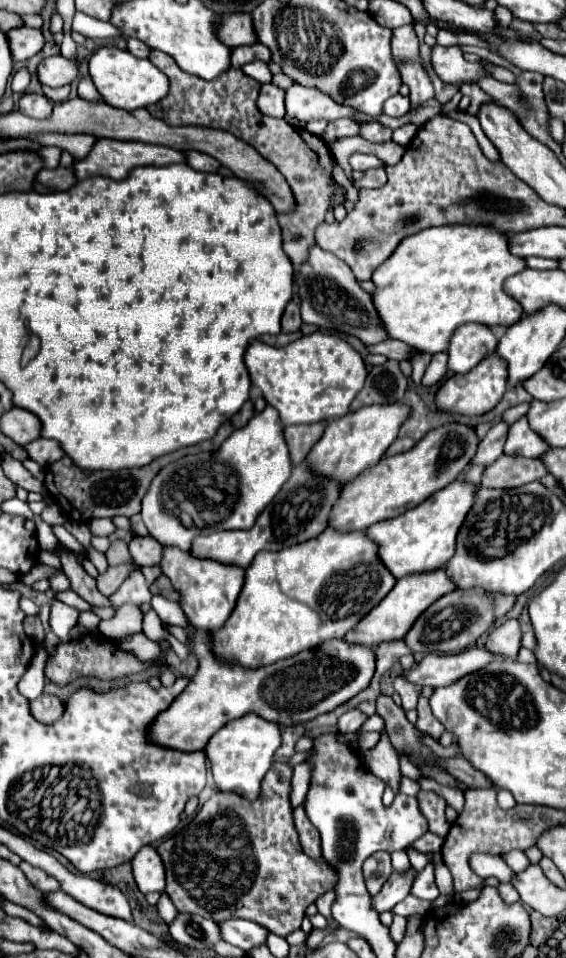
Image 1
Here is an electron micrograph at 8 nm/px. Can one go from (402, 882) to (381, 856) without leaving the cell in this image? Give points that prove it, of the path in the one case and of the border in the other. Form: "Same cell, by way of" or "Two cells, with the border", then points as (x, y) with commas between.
Two cells, with the border (372, 896), (380, 893), (384, 883), (386, 883), (395, 870)

